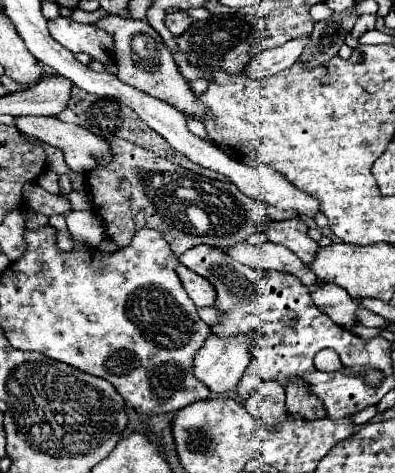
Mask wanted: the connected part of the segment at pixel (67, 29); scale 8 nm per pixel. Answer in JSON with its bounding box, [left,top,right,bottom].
[48,16,118,74]

